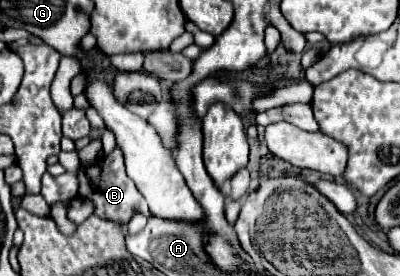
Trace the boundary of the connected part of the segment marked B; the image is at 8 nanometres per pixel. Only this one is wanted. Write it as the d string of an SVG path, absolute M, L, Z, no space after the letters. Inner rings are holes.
M116 147L108 157L104 157L98 165L94 165L94 167L82 167L78 179L80 179L80 197L82 197L82 193L86 193L86 197L92 199L98 217L102 217L102 219L112 219L112 221L118 219L120 223L128 223L130 217L132 217L136 211L140 211L140 213L144 213L146 217L150 217L150 211L148 211L148 207L146 207L146 201L144 201L142 193L136 189L134 181L132 181L132 179L126 175L126 171L124 171L122 151L120 151L118 147ZM86 181L92 183L92 189L90 189L90 191L88 191L86 187L82 189L82 183L86 183Z

